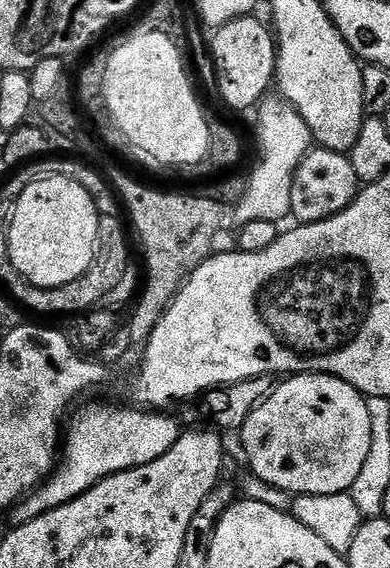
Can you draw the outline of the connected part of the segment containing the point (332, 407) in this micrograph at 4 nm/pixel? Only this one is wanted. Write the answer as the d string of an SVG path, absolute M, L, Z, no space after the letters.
M309 372L307 374L292 374L287 377L285 384L277 383L266 399L248 415L242 429L244 436L244 452L248 455L248 464L251 475L270 482L270 486L278 486L282 490L293 493L296 496L321 496L322 494L338 494L348 492L354 486L354 480L362 471L366 463L366 456L371 450L371 426L370 415L367 409L366 397L354 386L346 381L339 380L337 376L323 376L321 372Z

